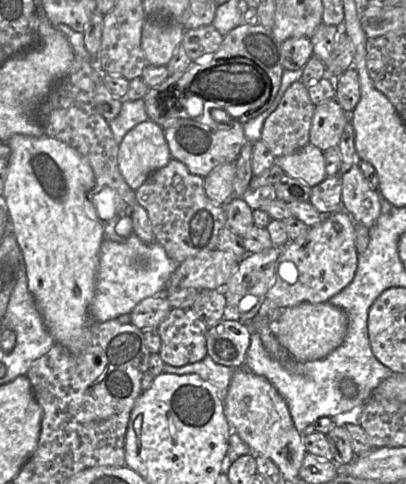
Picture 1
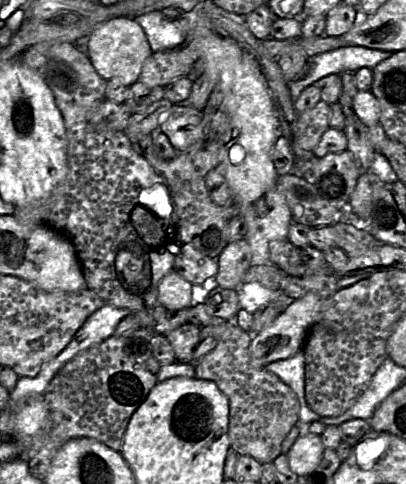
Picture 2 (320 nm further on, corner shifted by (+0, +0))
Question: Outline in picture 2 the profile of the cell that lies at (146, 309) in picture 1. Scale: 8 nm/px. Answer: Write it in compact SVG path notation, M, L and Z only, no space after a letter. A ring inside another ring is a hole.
M191 299L191 306L188 307L188 323L206 327L208 325L219 328L219 340L216 346L207 353L195 367L195 378L213 381L229 401L229 428L230 448L239 455L254 457L262 465L273 462L281 453L281 445L291 430L299 424L300 405L295 393L282 382L275 374L265 368L252 366L249 346L252 335L245 332L235 321L223 320L213 316L211 310L205 304L194 303Z

